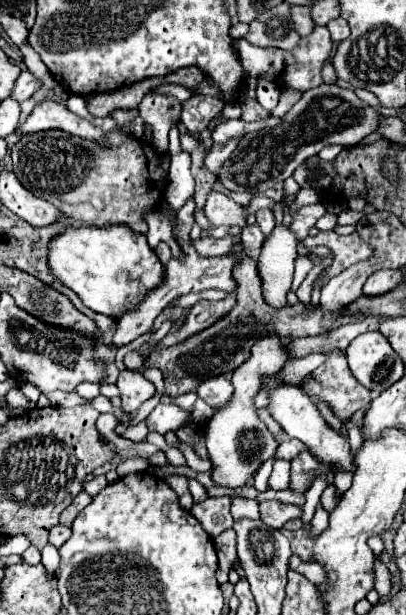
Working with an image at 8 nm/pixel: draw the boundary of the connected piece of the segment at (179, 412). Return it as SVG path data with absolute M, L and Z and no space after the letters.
M160 403L148 415L148 429L166 435L168 431L178 431L180 427L184 427L188 419L190 419L190 411L180 409L180 407L168 407Z

